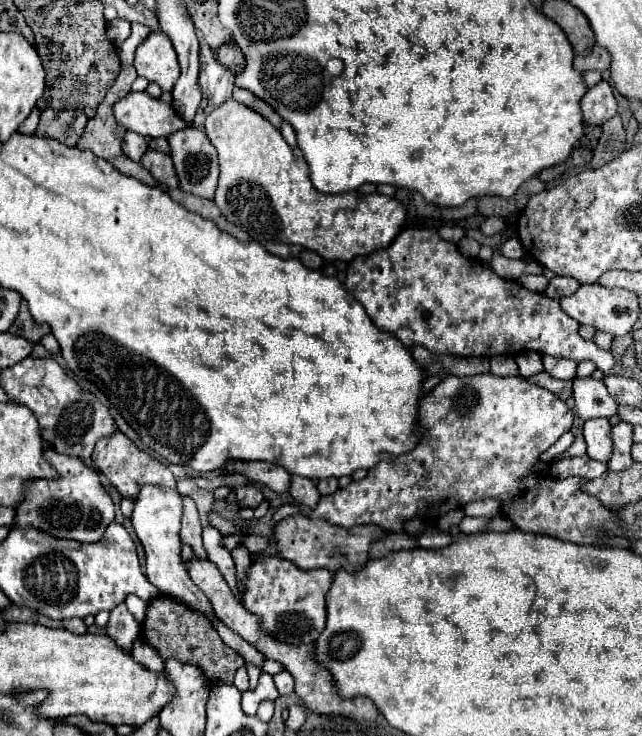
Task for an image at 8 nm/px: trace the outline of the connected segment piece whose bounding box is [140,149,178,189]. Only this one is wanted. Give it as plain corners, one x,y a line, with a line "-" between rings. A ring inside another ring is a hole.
148,149
146,155
140,159
142,167
146,167
150,171
150,175
154,175
154,179
170,189
178,187
178,177
176,177
176,171
174,171
174,165
172,165
172,159
170,155
166,153
160,153
160,151
154,151
154,149

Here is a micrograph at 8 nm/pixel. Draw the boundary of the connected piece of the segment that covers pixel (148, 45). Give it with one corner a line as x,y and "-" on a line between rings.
162,31
150,33
136,49
134,69
140,77
158,83
162,91
172,91
180,75
180,63
168,35

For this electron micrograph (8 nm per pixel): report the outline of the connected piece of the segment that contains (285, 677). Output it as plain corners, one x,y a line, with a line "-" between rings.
278,673
274,677
274,683
280,695
290,695
294,691
294,677
290,673

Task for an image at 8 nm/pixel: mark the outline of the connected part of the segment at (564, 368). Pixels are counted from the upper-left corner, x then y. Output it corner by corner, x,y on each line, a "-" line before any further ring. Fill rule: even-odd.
544,355
542,357
542,363
546,365
544,371
556,379
574,379
574,373
576,373
576,363
572,359
558,359
558,357
550,357
550,355

